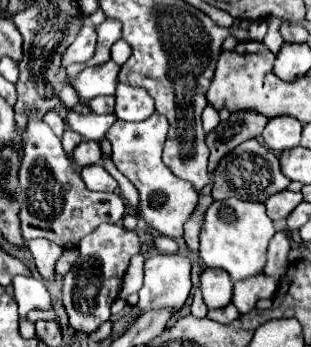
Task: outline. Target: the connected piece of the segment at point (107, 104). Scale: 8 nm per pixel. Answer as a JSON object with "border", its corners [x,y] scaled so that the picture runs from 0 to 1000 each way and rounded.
{"border":[[[312,277],[312,282],[293,282],[273,294],[293,323],[305,329],[357,329],[363,323],[363,305],[370,305],[370,282],[363,277]]]}

